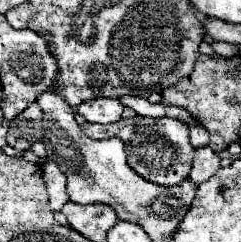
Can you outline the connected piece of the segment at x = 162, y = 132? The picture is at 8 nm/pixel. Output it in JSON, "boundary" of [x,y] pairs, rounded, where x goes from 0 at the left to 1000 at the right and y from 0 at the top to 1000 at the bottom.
{"boundary":[[[560,475],[544,492],[494,492],[461,517],[353,508],[336,533],[369,574],[461,574],[461,566],[510,574],[535,690],[568,723],[585,723],[593,740],[643,764],[734,764],[784,731],[809,616],[784,591],[776,508],[743,492],[701,492],[701,483],[635,492],[635,483]]]}

